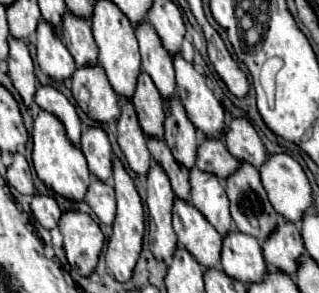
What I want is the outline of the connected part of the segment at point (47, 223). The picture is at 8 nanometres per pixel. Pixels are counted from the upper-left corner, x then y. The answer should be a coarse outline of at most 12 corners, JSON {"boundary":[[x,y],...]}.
{"boundary":[[34,195],[34,219],[44,229],[58,227],[62,211],[52,197]]}

